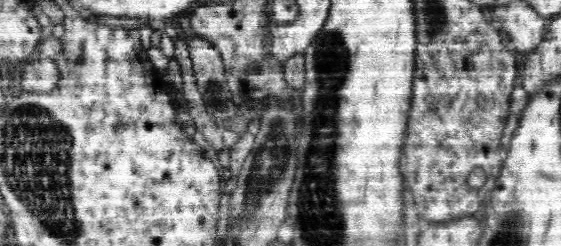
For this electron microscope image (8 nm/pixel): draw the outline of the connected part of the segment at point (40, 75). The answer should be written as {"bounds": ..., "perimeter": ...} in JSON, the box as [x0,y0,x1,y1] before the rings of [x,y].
{"bounds":[20,56,60,92],"perimeter":[[[39,56],[30,65],[24,66],[24,70],[20,71],[22,88],[26,92],[50,92],[52,88],[56,88],[60,74],[54,64],[56,61]]]}

